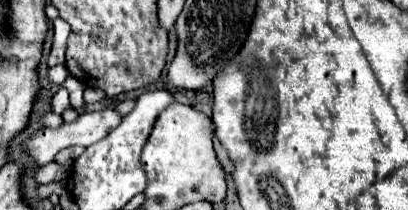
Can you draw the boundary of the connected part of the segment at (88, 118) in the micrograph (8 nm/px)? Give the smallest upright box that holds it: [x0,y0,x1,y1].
[21,109,121,165]

